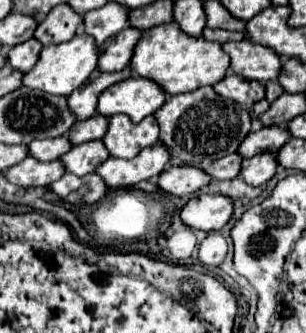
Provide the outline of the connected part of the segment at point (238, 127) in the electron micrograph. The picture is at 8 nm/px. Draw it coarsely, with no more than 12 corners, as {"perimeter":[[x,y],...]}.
{"perimeter":[[212,86],[154,112],[160,142],[206,168],[238,150],[250,112]]}

